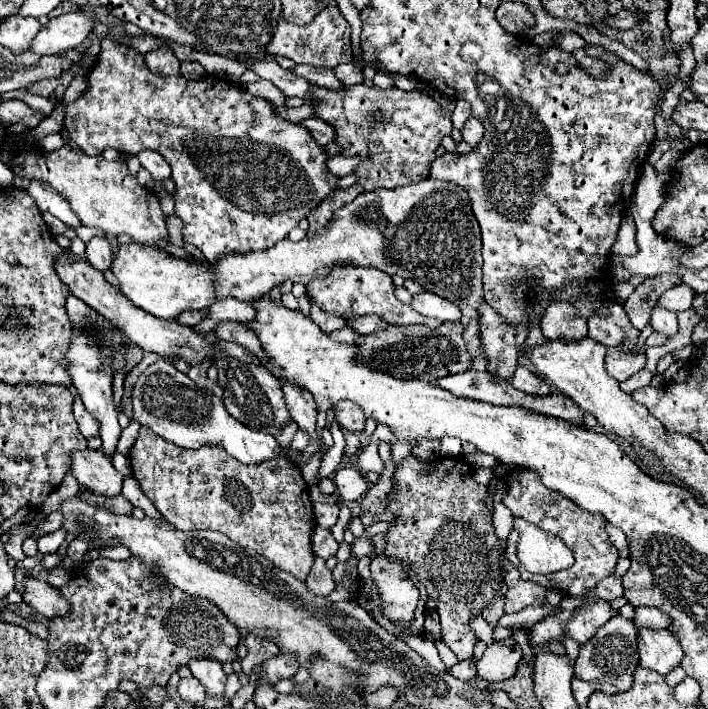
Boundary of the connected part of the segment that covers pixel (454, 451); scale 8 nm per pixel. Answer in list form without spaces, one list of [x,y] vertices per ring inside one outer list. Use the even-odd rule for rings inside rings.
[[[446,436],[441,439],[440,454],[442,457],[457,457],[462,453],[460,439]]]

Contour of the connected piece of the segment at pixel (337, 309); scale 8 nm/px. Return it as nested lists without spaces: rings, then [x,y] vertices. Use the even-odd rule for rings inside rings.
[[[343,265],[335,267],[329,277],[325,279],[315,279],[309,283],[307,293],[311,299],[315,299],[327,313],[335,313],[339,317],[349,317],[349,315],[365,315],[365,313],[375,313],[379,315],[385,323],[397,326],[425,325],[430,329],[436,329],[441,325],[441,321],[425,317],[417,313],[413,307],[401,303],[395,293],[395,285],[391,277],[375,267],[353,267],[353,265]],[[391,313],[395,313],[391,317]]]

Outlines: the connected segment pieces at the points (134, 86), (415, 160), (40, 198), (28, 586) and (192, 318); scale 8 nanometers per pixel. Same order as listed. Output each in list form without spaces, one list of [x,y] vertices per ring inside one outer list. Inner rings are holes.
[[[105,37],[87,81],[89,89],[85,95],[65,111],[69,139],[87,155],[101,155],[107,147],[131,155],[143,149],[161,153],[171,165],[175,215],[183,221],[183,239],[201,249],[205,259],[217,259],[217,255],[225,255],[225,251],[245,253],[271,247],[285,239],[313,207],[337,189],[337,177],[327,171],[323,147],[313,143],[305,127],[277,117],[267,99],[255,97],[219,75],[203,75],[197,81],[189,81],[183,75],[155,75],[149,71],[139,51],[129,45],[117,45]]]
[[[361,83],[341,89],[313,85],[309,93],[315,101],[315,117],[335,129],[335,143],[341,147],[341,155],[361,159],[353,175],[365,191],[379,187],[395,189],[427,179],[441,139],[451,135],[453,129],[451,115],[419,91],[401,91],[397,87],[381,89]]]
[[[31,181],[31,187],[27,189],[27,193],[37,201],[41,211],[49,211],[51,215],[55,215],[57,219],[61,219],[67,227],[77,229],[81,227],[81,219],[73,213],[73,209],[69,207],[69,201],[63,199],[57,191],[53,191],[53,187],[49,187],[47,183],[41,181]]]
[[[35,577],[23,581],[23,601],[45,617],[57,617],[69,613],[69,603],[65,603],[65,599],[57,595],[57,589]]]
[[[185,311],[185,315],[179,315],[177,321],[181,325],[189,325],[191,327],[191,325],[201,323],[205,317],[207,317],[207,311]]]

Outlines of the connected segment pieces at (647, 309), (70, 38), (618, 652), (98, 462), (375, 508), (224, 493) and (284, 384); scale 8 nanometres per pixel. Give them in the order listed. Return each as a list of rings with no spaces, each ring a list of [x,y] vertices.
[[[657,275],[657,277],[649,277],[641,285],[637,285],[633,295],[623,303],[627,315],[631,317],[631,323],[637,329],[643,329],[647,325],[655,301],[675,283],[681,283],[681,279],[675,275]]]
[[[75,11],[49,19],[49,23],[43,25],[31,41],[29,51],[37,55],[63,55],[65,51],[79,47],[87,39],[93,23],[93,11]]]
[[[615,615],[609,619],[595,637],[581,645],[579,659],[575,663],[575,677],[591,683],[595,691],[603,693],[623,693],[633,685],[633,671],[639,665],[639,649],[637,649],[637,627],[633,627],[633,621],[625,619],[623,615]]]
[[[85,449],[73,453],[71,471],[79,485],[95,495],[115,497],[121,493],[123,475],[115,471],[111,461],[101,451]]]
[[[383,441],[379,445],[379,457],[385,469],[379,473],[379,479],[369,487],[361,501],[361,513],[383,513],[387,509],[387,495],[391,491],[391,475],[395,471],[395,463],[391,459],[391,445]]]
[[[147,427],[139,429],[139,437],[129,451],[129,461],[133,477],[141,485],[141,491],[153,501],[165,521],[169,521],[173,527],[183,531],[215,529],[219,533],[225,533],[231,541],[263,553],[263,557],[267,557],[273,565],[289,571],[291,575],[297,575],[299,579],[305,579],[309,575],[315,559],[311,551],[311,533],[315,519],[309,489],[301,477],[299,467],[293,465],[293,461],[280,456],[259,465],[245,465],[219,447],[201,447],[197,451],[179,449],[177,445],[157,437],[157,433]]]
[[[281,381],[281,389],[285,395],[285,403],[289,409],[289,415],[297,421],[297,425],[307,431],[311,437],[315,437],[315,417],[317,417],[317,405],[313,401],[313,395],[309,391],[303,391],[299,385],[291,381]]]

